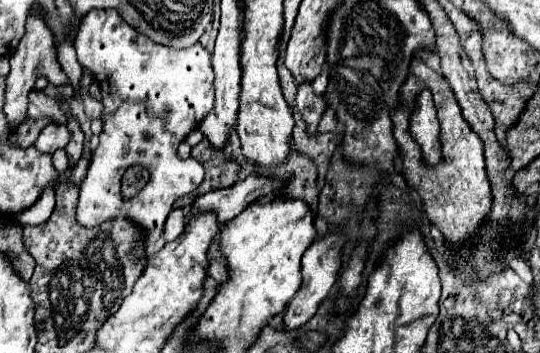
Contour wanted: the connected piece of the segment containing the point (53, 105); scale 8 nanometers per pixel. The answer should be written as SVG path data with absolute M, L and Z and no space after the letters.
M37 90L29 92L29 116L31 118L51 116L55 122L67 122L67 118L63 116L61 104L55 102L53 98L45 96L43 92L37 92Z

